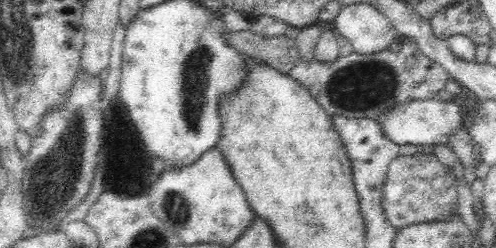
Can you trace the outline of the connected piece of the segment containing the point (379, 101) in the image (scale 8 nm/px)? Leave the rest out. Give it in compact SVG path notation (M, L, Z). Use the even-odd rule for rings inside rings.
M406 36L397 37L391 47L379 53L353 51L347 57L328 62L328 65L300 59L286 75L304 87L331 116L372 119L378 123L396 105L445 95L446 83L451 79L439 64L422 54L415 39Z

